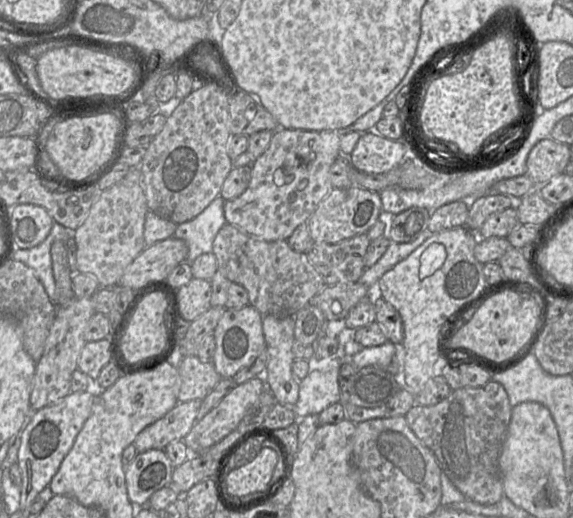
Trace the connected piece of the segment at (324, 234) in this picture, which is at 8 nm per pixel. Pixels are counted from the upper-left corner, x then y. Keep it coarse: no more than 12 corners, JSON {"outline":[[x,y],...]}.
{"outline":[[334,188],[308,219],[314,242],[367,233],[379,192]]}

